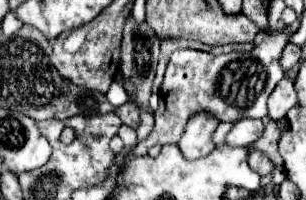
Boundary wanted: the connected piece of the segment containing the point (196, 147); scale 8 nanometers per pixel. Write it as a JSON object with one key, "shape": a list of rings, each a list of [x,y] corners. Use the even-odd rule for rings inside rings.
{"shape":[[[197,112],[195,116],[191,116],[185,126],[185,134],[179,140],[183,156],[189,160],[197,160],[213,152],[213,132],[217,130],[217,126],[219,120],[209,112]]]}

